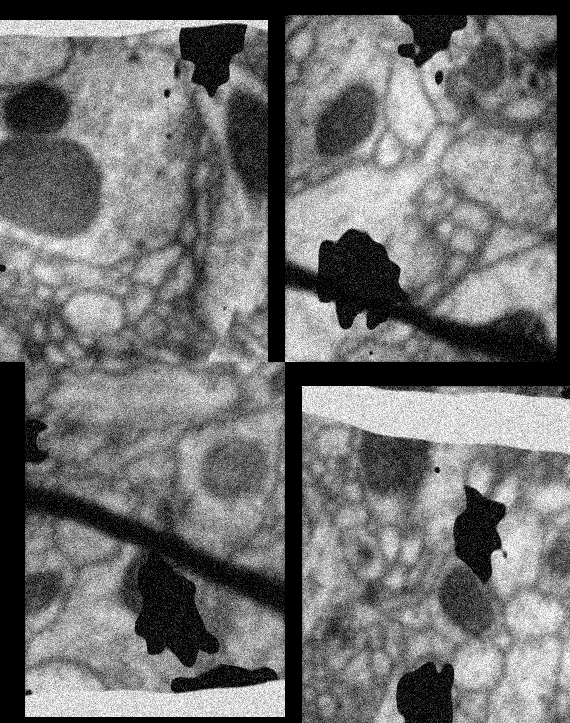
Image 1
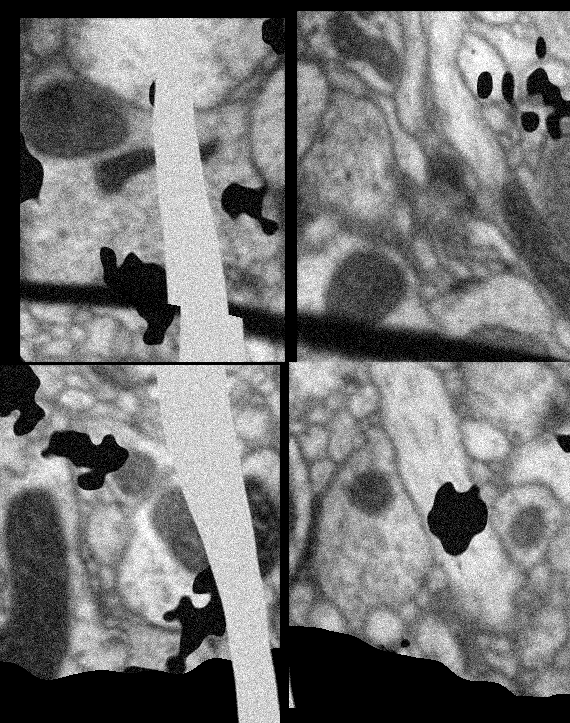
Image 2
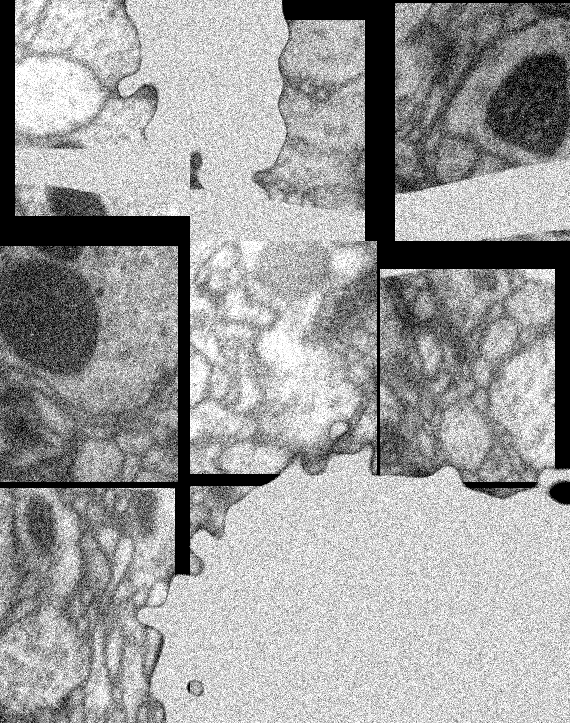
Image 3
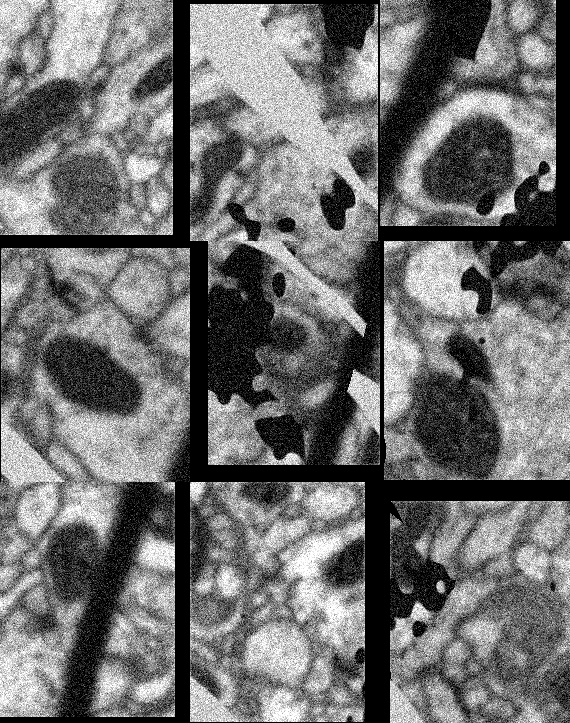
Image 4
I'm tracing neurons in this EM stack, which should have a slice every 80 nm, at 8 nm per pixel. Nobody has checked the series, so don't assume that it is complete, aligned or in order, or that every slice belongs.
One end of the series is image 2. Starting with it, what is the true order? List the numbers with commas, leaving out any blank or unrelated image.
2, 4, 3, 1

